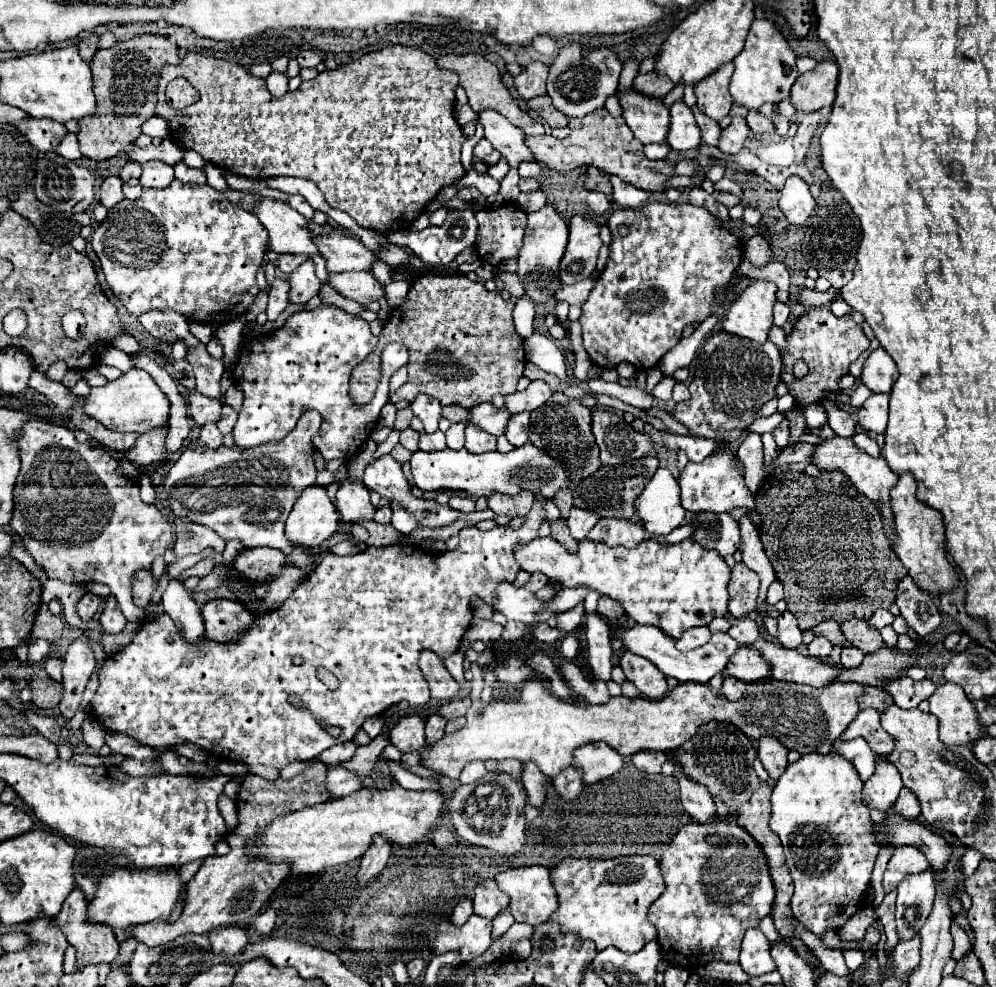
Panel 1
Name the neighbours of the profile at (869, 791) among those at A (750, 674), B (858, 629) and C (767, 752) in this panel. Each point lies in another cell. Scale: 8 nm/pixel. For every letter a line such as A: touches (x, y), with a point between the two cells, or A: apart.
A: apart
B: apart
C: apart

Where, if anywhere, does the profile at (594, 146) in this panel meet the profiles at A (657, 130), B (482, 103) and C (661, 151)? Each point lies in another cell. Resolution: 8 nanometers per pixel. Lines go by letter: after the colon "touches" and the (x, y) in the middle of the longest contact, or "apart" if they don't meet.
A: touches (632, 131)
B: touches (535, 134)
C: touches (648, 158)

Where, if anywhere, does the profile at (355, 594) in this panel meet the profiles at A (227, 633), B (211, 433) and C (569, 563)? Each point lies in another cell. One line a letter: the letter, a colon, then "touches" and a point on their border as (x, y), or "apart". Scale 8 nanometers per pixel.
A: touches (233, 639)
B: apart
C: touches (518, 546)

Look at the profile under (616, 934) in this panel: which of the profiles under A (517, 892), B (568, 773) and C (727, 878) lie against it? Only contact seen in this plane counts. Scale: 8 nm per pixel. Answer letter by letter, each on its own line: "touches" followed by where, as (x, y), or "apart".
A: touches (556, 893)
B: apart
C: touches (655, 900)

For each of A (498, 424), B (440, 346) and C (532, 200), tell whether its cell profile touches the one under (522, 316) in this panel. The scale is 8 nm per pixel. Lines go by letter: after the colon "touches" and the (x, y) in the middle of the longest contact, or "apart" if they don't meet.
A: apart
B: touches (513, 322)
C: apart

